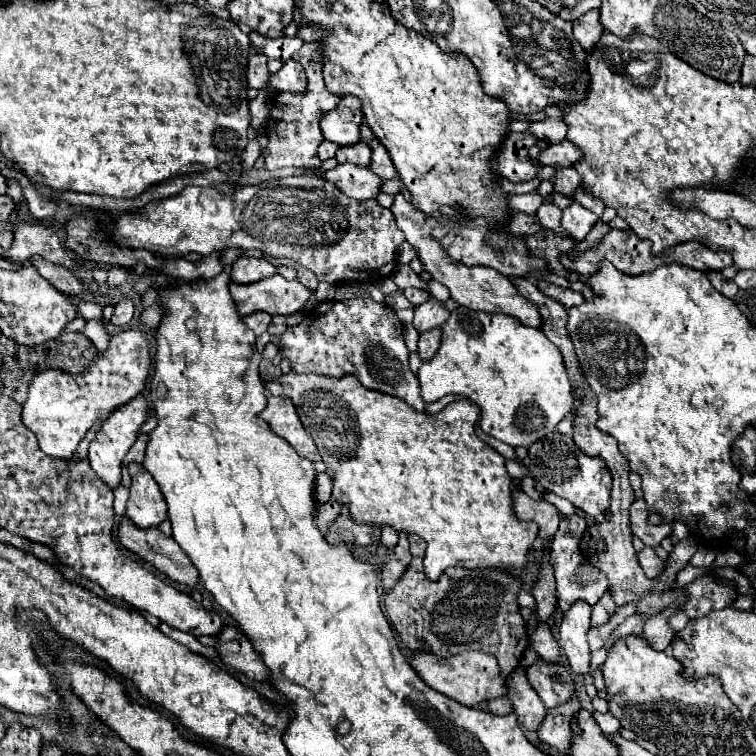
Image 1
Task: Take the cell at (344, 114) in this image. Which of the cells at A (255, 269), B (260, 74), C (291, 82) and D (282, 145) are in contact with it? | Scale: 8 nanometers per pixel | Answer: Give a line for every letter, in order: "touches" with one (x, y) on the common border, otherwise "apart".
A: apart
B: apart
C: apart
D: touches (324, 114)

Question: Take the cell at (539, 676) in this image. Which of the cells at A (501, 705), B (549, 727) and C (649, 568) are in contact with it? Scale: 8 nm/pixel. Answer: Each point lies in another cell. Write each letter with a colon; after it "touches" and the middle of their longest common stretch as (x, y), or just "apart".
A: apart
B: touches (556, 706)
C: apart

